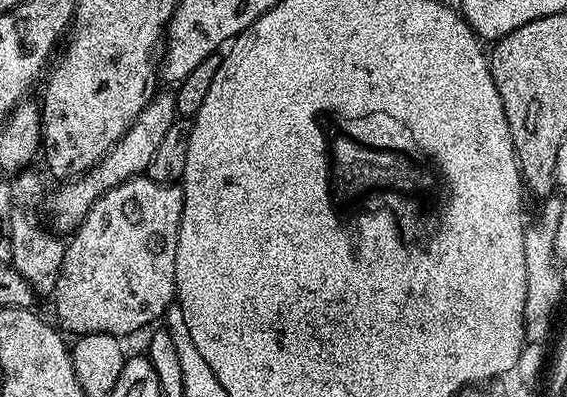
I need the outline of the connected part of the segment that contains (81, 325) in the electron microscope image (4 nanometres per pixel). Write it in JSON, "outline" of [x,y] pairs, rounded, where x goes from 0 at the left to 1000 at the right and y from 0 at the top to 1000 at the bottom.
{"outline":[[[243,446],[217,456],[217,466],[203,466],[203,476],[182,486],[182,496],[175,496],[168,516],[160,516],[150,554],[116,610],[111,678],[90,746],[93,773],[101,781],[99,811],[123,846],[189,839],[222,849],[220,844],[238,841],[247,824],[256,824],[275,804],[279,811],[289,796],[312,741],[309,617],[316,597],[325,494],[326,484],[317,469]]]}

